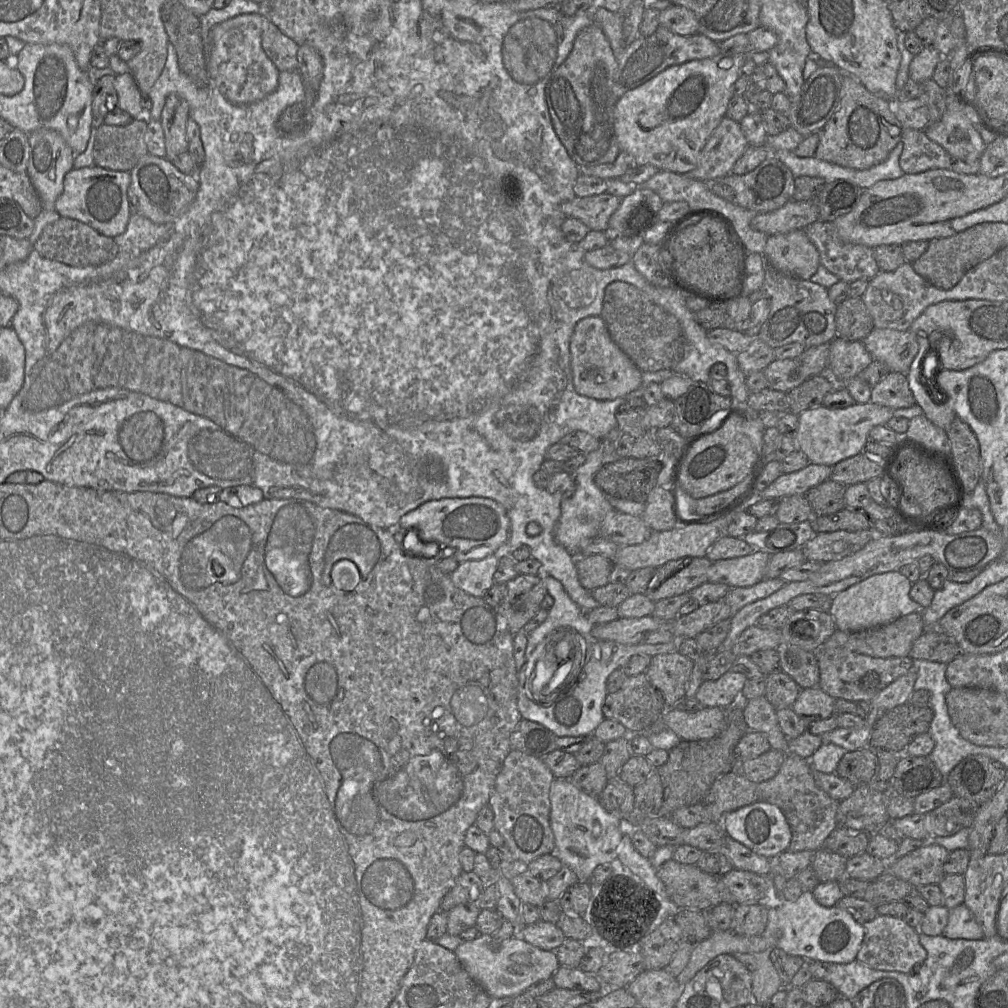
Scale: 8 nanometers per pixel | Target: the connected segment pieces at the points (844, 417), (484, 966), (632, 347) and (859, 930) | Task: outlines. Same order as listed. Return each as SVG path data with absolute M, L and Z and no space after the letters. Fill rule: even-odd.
M872 402L853 405L844 409L830 409L819 405L798 415L798 429L794 437L797 449L803 452L810 463L833 467L838 462L865 450L871 429L886 425L894 416L894 410Z
M514 936L502 943L491 943L482 938L462 942L454 951L468 975L478 983L491 998L514 998L532 985L553 977L560 967L556 952L535 947L520 936Z
M623 281L610 283L600 316L612 340L642 372L671 369L683 359L686 338L680 322L636 286Z
M803 891L795 901L772 900L768 902L768 920L764 936L770 937L770 949L777 947L790 956L808 961L845 964L856 959L864 939L864 927L850 913L838 906L824 907L817 903L811 891Z

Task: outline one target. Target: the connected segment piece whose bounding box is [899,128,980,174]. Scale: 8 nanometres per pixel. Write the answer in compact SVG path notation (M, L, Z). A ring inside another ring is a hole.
M903 128L903 151L900 167L906 174L917 174L931 169L948 169L960 174L980 173L980 160L965 162L949 154L942 146L926 136L924 130Z

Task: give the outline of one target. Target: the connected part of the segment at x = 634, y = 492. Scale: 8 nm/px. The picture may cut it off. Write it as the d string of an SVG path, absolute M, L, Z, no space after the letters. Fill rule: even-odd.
M615 458L602 466L594 482L606 495L645 504L660 471L658 459Z

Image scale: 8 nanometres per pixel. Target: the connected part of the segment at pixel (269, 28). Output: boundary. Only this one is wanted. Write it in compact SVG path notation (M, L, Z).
M266 19L262 31L262 48L279 71L298 70L298 44Z

